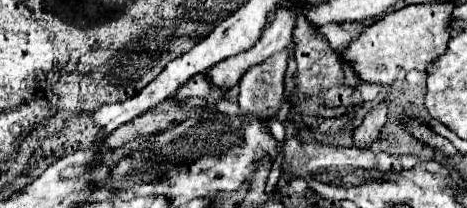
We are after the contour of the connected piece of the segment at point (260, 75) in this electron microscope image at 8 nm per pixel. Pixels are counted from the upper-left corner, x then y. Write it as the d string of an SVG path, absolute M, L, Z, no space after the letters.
M280 51L270 59L266 59L264 63L250 67L238 85L240 117L254 115L264 127L264 131L270 131L268 121L274 119L286 103L284 77L286 77L288 61L290 55L286 51Z

